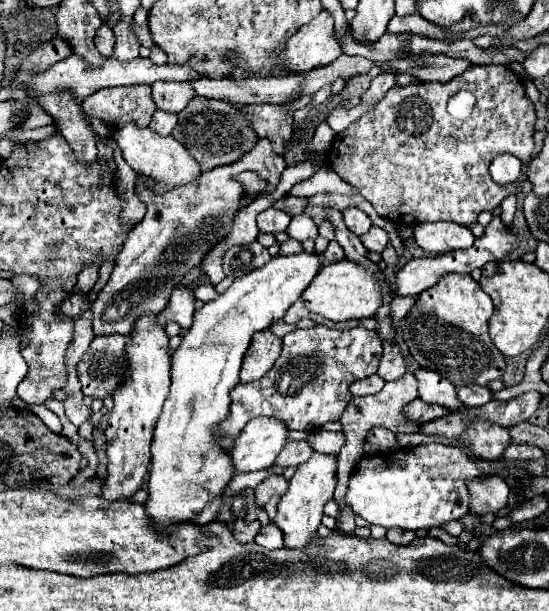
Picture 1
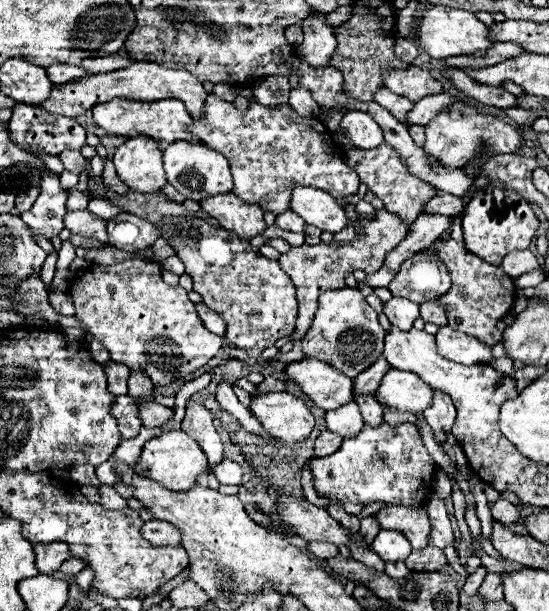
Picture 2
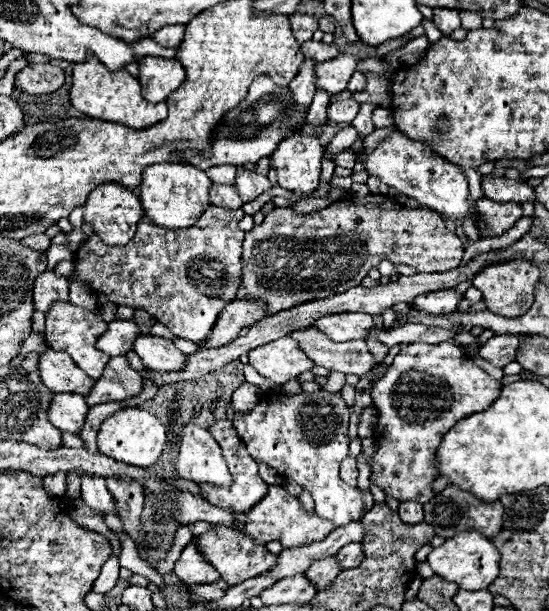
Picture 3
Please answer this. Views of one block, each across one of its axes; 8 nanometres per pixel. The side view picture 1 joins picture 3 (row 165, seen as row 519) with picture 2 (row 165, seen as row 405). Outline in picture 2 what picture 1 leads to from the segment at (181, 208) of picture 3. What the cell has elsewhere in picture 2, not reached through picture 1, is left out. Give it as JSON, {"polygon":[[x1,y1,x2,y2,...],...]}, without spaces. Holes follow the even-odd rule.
{"polygon":[[174,142,164,150,164,168,168,182,190,200,204,200,208,196,232,192,232,172,228,160,208,146]]}

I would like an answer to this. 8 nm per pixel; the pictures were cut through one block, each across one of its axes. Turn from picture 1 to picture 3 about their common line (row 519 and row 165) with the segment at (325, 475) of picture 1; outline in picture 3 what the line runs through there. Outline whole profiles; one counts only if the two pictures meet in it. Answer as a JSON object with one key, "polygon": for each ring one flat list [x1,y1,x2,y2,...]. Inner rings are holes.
{"polygon":[[294,134,280,142,272,154,278,172,278,186,296,196,308,196,318,188,324,146,318,138]]}

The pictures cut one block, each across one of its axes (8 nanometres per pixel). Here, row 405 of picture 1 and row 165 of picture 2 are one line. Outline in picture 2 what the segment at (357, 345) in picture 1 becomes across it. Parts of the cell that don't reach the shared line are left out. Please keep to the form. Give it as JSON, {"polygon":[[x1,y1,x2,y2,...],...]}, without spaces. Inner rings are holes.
{"polygon":[[210,94,204,116,194,120,188,130,204,146,224,154,230,160,234,174,232,192,248,204,262,206,264,212,278,216,292,210,290,194,296,184,320,188,338,200,358,192,360,178,344,164,344,156,334,146,326,126,316,118,296,114,290,104,268,108,252,102,242,114,232,102,224,102]]}

